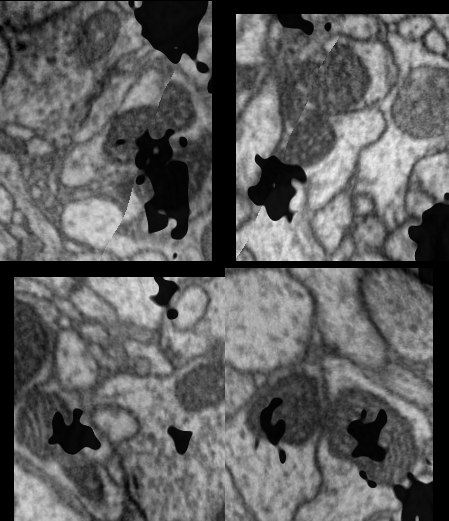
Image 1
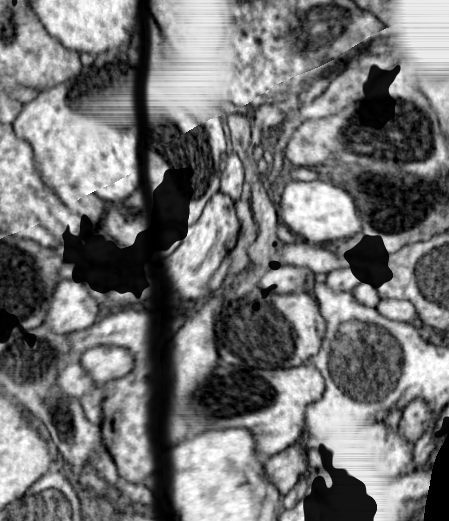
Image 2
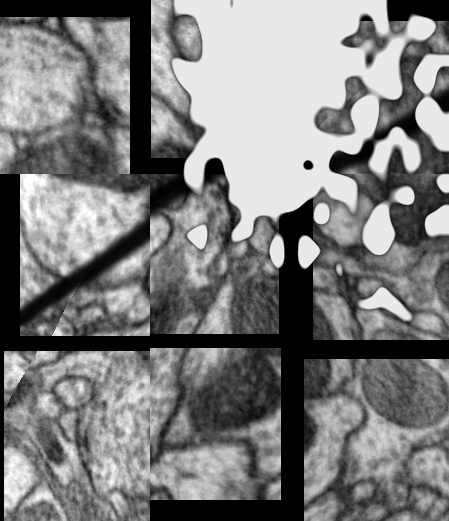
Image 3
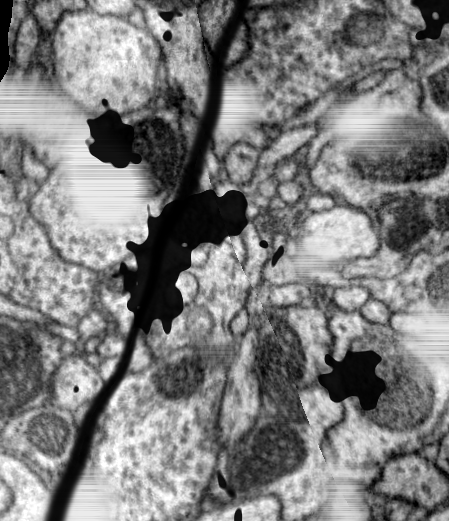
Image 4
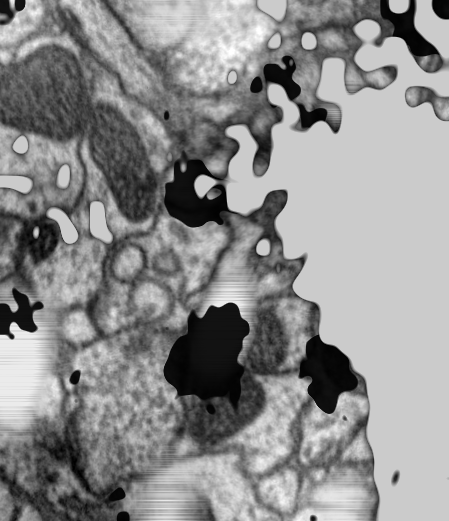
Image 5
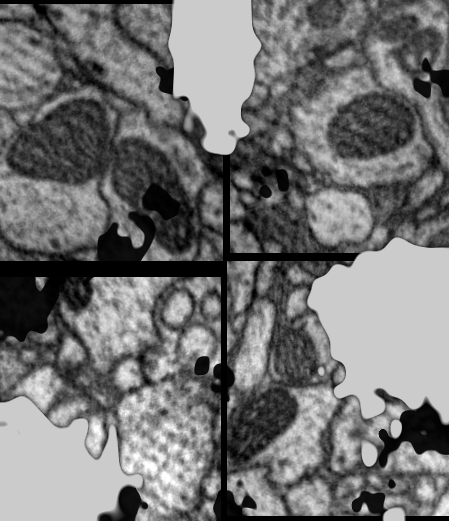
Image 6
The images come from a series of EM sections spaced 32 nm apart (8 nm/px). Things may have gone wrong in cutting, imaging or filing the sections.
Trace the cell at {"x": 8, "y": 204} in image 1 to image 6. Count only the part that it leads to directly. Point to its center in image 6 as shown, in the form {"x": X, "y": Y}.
{"x": 215, "y": 208}

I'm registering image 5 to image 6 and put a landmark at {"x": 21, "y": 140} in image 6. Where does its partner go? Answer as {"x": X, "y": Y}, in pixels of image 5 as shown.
{"x": 3, "y": 82}

